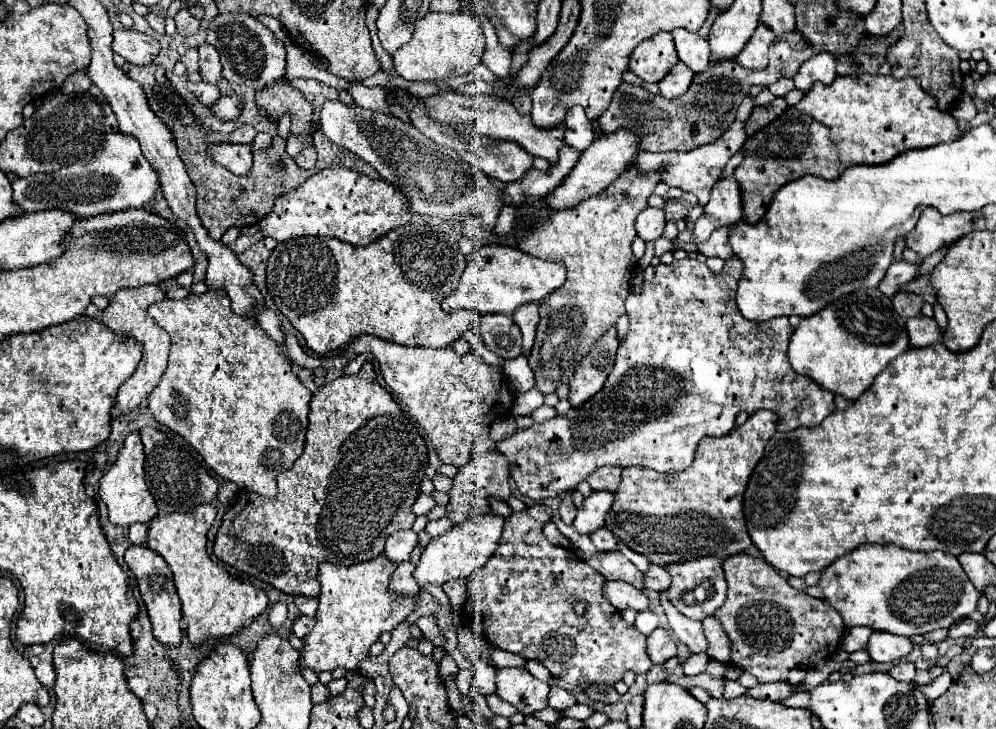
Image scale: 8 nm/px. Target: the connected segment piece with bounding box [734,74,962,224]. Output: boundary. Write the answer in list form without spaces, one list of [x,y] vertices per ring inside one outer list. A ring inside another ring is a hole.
[[[864,74],[837,76],[828,86],[814,86],[804,94],[802,102],[788,108],[776,122],[768,124],[764,130],[748,138],[744,150],[744,162],[736,168],[736,178],[742,186],[744,200],[744,220],[756,224],[764,218],[774,194],[788,182],[798,180],[800,176],[812,174],[824,180],[836,180],[846,168],[854,164],[886,164],[892,158],[900,156],[906,150],[930,148],[942,142],[952,142],[960,138],[958,122],[954,116],[940,112],[936,98],[922,90],[916,78],[894,78],[891,74]],[[810,114],[820,114],[822,122],[816,122]]]

